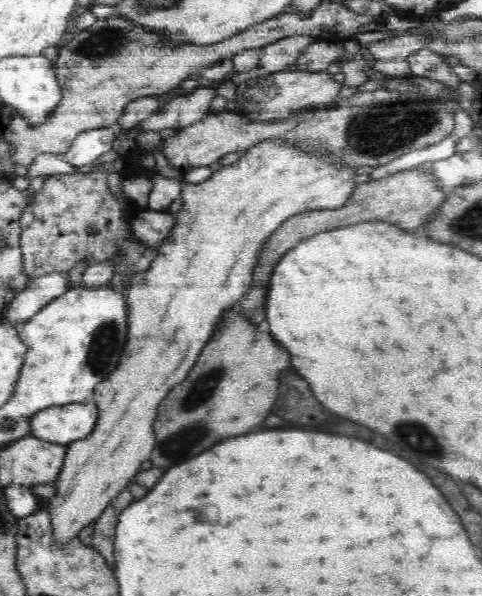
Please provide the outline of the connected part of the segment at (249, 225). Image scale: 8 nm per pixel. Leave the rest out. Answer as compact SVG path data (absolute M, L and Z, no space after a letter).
M266 141L246 150L236 162L221 167L205 182L183 185L181 193L182 208L175 214L175 225L163 240L164 244L158 248L158 256L150 263L147 270L135 273L129 280L129 306L134 306L134 310L130 310L130 334L128 334L126 350L122 352L118 368L114 372L111 371L110 376L104 382L98 382L94 395L91 396L92 404L96 400L98 410L100 410L100 418L98 418L98 422L95 422L96 430L92 430L86 438L75 439L74 442L68 444L68 456L63 459L62 470L59 471L58 478L56 478L58 496L48 504L50 512L47 512L47 514L50 516L53 548L64 548L70 540L78 536L82 528L94 523L103 510L106 510L111 499L118 495L127 483L140 472L142 462L150 458L155 445L153 426L160 402L166 398L166 394L178 382L182 382L182 378L186 378L186 374L190 372L190 366L194 366L194 362L198 360L198 354L202 352L202 346L206 346L206 338L210 339L214 324L218 322L220 312L223 310L222 306L230 306L231 303L238 302L239 298L244 298L245 292L251 285L253 266L258 262L258 255L260 250L264 248L266 239L272 236L290 217L297 214L320 209L337 209L344 206L346 200L350 198L351 191L357 186L354 184L355 176L357 176L357 171L354 171L350 166L338 164L338 161L334 161L331 156L313 156L308 152L299 152L298 149L292 149L292 145L286 145L286 143Z

